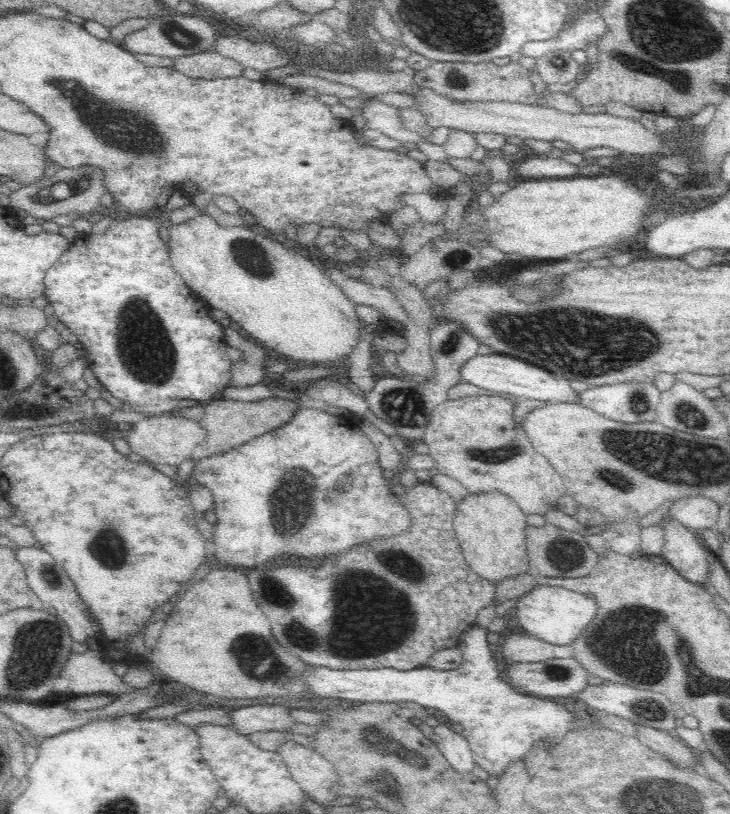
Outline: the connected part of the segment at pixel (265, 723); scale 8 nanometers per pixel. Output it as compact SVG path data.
M267 702L265 705L250 705L228 712L228 718L236 733L248 736L253 732L293 730L298 722L284 706Z

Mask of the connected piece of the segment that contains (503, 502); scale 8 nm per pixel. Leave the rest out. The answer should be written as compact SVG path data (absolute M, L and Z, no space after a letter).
M498 491L469 493L462 502L458 502L454 518L456 536L460 538L460 546L470 568L478 576L498 584L501 580L528 572L530 565L525 543L526 518L527 515L509 496Z

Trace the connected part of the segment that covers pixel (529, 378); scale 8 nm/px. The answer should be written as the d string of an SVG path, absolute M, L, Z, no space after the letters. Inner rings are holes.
M499 353L487 356L474 356L460 366L460 380L462 382L474 384L492 392L512 394L519 399L534 398L534 400L558 400L558 402L576 402L578 396L574 392L574 388L568 386L568 380L556 380L554 374L550 374L548 370L512 357Z

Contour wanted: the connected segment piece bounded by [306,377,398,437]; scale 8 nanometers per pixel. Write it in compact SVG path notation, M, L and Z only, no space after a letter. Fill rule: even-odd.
M329 377L326 378L326 382L324 380L316 380L311 383L307 388L306 398L312 404L327 403L333 407L340 406L339 409L345 410L347 414L348 410L352 410L355 418L367 419L374 424L378 431L386 434L386 436L390 437L397 434L396 430L398 428L394 428L392 424L384 422L384 420L377 418L370 412L370 407L368 407L365 397L354 396L354 393L350 392L347 385L338 383L335 377L334 380Z

